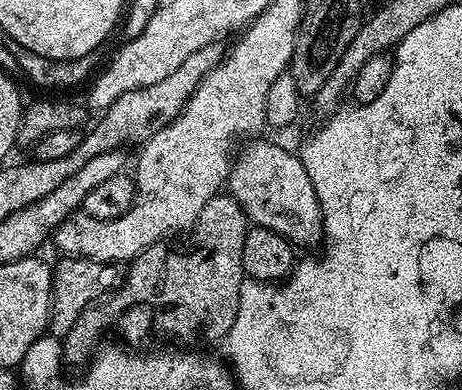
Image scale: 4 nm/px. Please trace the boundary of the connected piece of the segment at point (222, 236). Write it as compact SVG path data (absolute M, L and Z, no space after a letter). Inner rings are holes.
M220 194L209 198L209 202L205 202L205 210L201 210L199 220L196 222L193 231L190 233L191 241L188 244L171 244L175 242L160 242L149 246L149 250L145 250L140 256L136 256L130 261L129 267L126 269L123 285L116 288L106 298L90 304L81 314L81 318L77 318L77 322L73 322L73 330L69 330L69 334L65 337L65 360L68 365L80 364L86 365L88 361L94 357L97 349L100 347L103 335L106 334L107 328L111 328L116 324L119 332L127 340L147 340L151 335L168 336L171 340L180 340L183 346L199 346L202 340L219 340L222 341L229 334L229 330L233 326L233 318L237 318L237 302L241 298L241 286L245 279L242 266L242 250L245 245L245 236L249 229L249 221L246 214L241 210L241 206L233 199L230 194Z

